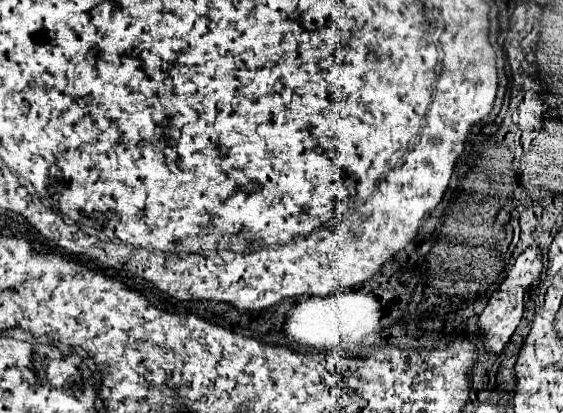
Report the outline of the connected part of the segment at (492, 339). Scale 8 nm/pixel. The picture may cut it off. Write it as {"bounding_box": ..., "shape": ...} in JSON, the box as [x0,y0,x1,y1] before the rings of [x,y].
{"bounding_box":[480,243,542,353],"shape":[[[532,243],[514,263],[514,267],[510,269],[508,277],[504,279],[502,285],[498,285],[498,289],[492,293],[482,317],[480,317],[480,329],[484,333],[484,339],[482,339],[482,347],[488,351],[488,353],[500,353],[504,349],[504,345],[510,341],[514,329],[518,327],[520,319],[522,319],[522,313],[524,313],[524,291],[526,287],[534,285],[538,279],[540,279],[540,271],[542,271],[542,255],[540,255],[540,249],[538,249],[538,243]]]}

